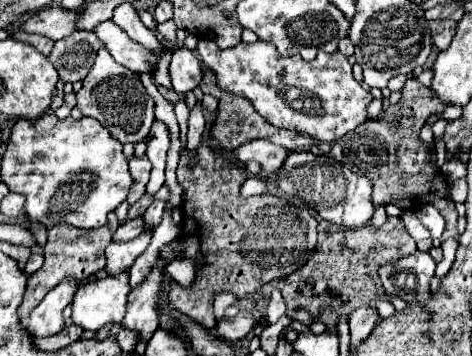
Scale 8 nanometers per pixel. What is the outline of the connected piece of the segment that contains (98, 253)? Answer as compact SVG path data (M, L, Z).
M114 212L108 214L107 225L93 229L93 231L83 231L83 229L75 229L71 225L65 223L57 223L51 231L49 231L49 239L45 245L45 263L39 271L35 271L33 275L29 275L27 279L27 289L23 295L23 303L19 305L19 319L25 321L29 317L29 313L41 303L41 299L45 297L45 293L49 289L53 289L61 279L65 277L77 277L77 279L85 279L93 273L97 273L99 269L105 267L105 247L111 243L113 233L119 226L119 220Z

